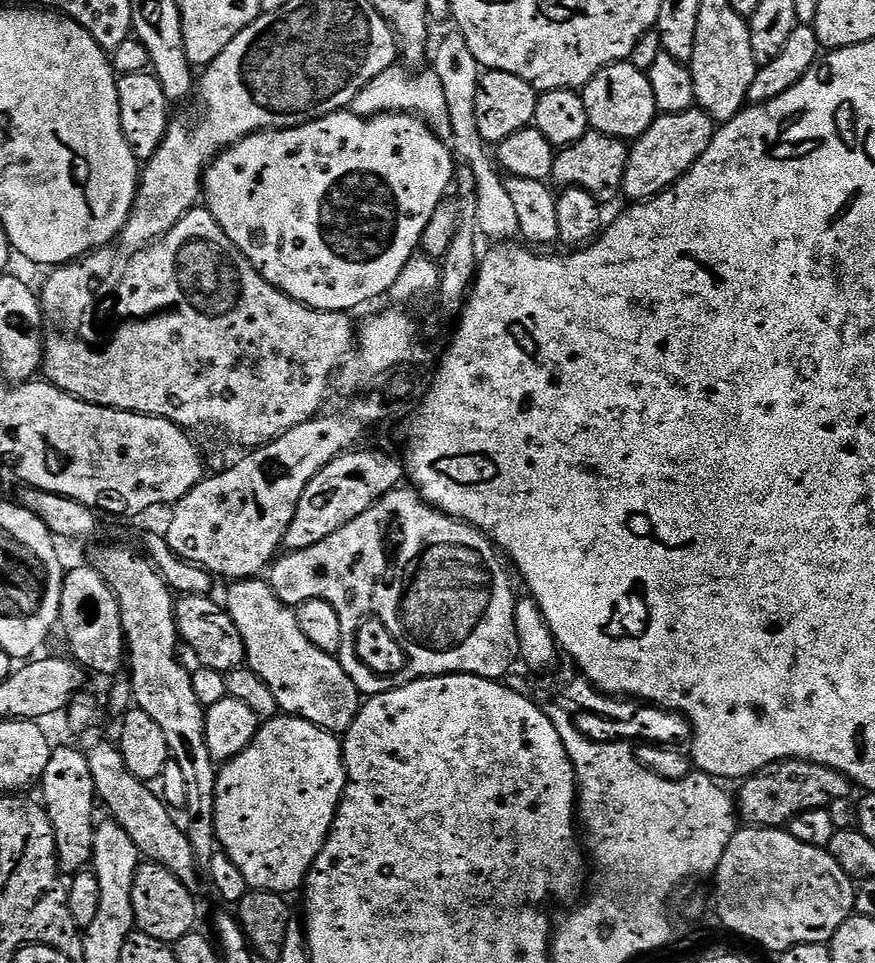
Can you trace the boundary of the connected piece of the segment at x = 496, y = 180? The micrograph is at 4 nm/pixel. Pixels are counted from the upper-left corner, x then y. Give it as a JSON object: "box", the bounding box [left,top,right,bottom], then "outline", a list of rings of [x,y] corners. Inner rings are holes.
{"box":[433,31,520,242],"outline":[[[455,31],[437,46],[435,65],[433,65],[436,76],[442,82],[442,88],[446,94],[448,106],[446,120],[447,123],[452,123],[452,136],[456,139],[454,152],[467,167],[472,169],[476,179],[475,199],[478,202],[476,220],[480,223],[481,230],[492,239],[492,242],[508,242],[520,231],[518,210],[508,193],[505,177],[502,175],[501,169],[494,163],[493,153],[490,151],[489,145],[485,144],[482,134],[478,130],[476,103],[480,97],[482,79],[480,63],[478,58],[474,58],[474,53],[470,50],[463,31]]]}

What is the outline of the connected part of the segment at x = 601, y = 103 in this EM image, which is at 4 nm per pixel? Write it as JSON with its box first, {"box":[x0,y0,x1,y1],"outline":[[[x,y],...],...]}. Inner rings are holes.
{"box":[582,62,658,142],"outline":[[[632,62],[611,64],[609,68],[604,68],[583,89],[582,95],[588,110],[589,125],[595,131],[625,142],[635,142],[644,136],[658,115],[647,71],[639,72]]]}

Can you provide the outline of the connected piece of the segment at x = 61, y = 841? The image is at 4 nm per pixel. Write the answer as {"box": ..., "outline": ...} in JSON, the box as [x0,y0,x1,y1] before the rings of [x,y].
{"box":[38,746,98,874],"outline":[[[76,746],[52,749],[52,757],[38,788],[44,791],[42,803],[56,831],[56,852],[60,855],[61,869],[68,874],[87,869],[94,860],[92,848],[96,844],[98,827],[98,797],[87,755],[79,752]]]}

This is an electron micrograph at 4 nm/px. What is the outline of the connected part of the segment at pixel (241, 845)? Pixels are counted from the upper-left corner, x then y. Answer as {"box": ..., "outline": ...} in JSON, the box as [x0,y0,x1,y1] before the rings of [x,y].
{"box":[216,714,348,894],"outline":[[[277,714],[267,722],[261,723],[260,732],[252,740],[252,744],[242,754],[233,760],[227,761],[219,769],[216,777],[216,838],[219,847],[226,855],[235,862],[238,870],[248,879],[249,885],[253,889],[262,892],[279,892],[289,894],[295,888],[305,887],[308,872],[312,868],[312,863],[318,858],[318,854],[324,849],[324,843],[332,833],[336,823],[336,814],[340,810],[340,801],[344,799],[344,794],[348,786],[348,768],[344,765],[344,745],[341,737],[334,732],[327,732],[325,728],[320,728],[316,724],[311,724],[309,720],[304,720],[301,716],[289,716],[287,714]]]}

